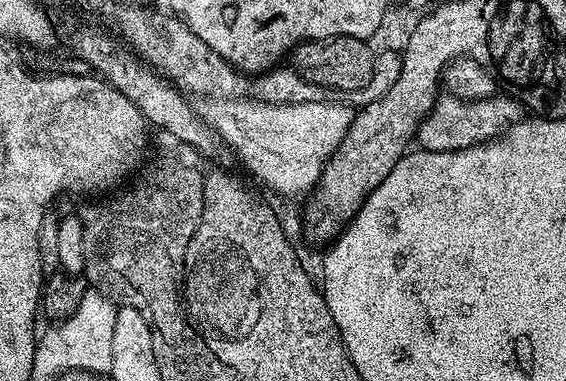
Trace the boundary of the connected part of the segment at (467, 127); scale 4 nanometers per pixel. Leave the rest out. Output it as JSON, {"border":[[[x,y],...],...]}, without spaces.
{"border":[[[444,93],[435,101],[426,120],[419,125],[417,142],[422,149],[433,152],[453,152],[470,146],[482,146],[506,134],[524,114],[524,107],[510,96],[496,96],[486,102],[464,102],[462,98]]]}

